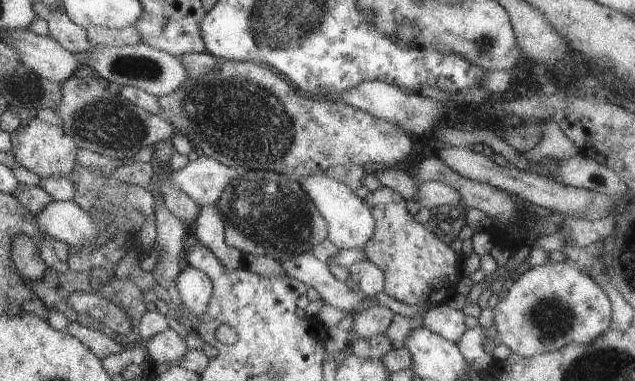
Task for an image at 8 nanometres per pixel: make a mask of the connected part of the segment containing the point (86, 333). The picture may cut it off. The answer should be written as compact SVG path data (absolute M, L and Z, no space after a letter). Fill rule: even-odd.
M71 322L63 332L67 336L77 338L77 341L81 342L81 345L85 346L99 361L123 351L120 344L111 340L111 338L107 338L102 331L89 330L89 328L84 328L75 322Z

